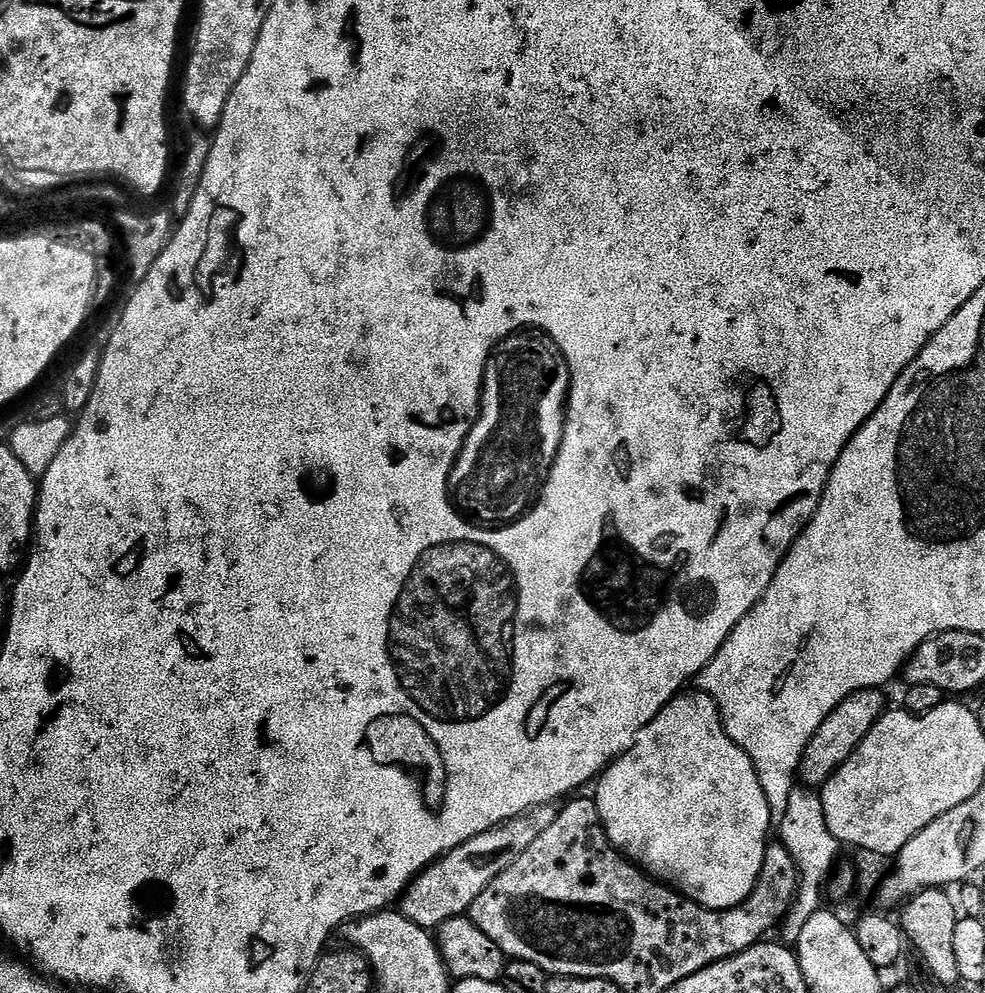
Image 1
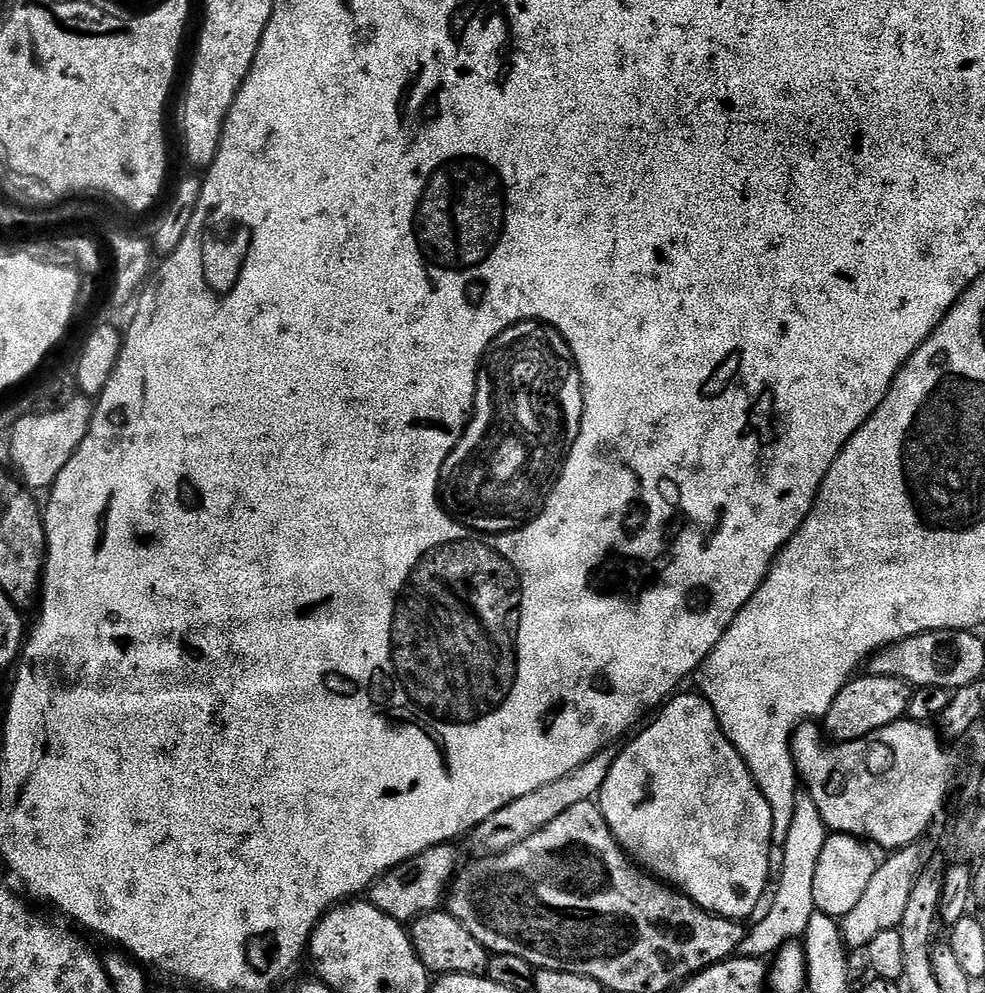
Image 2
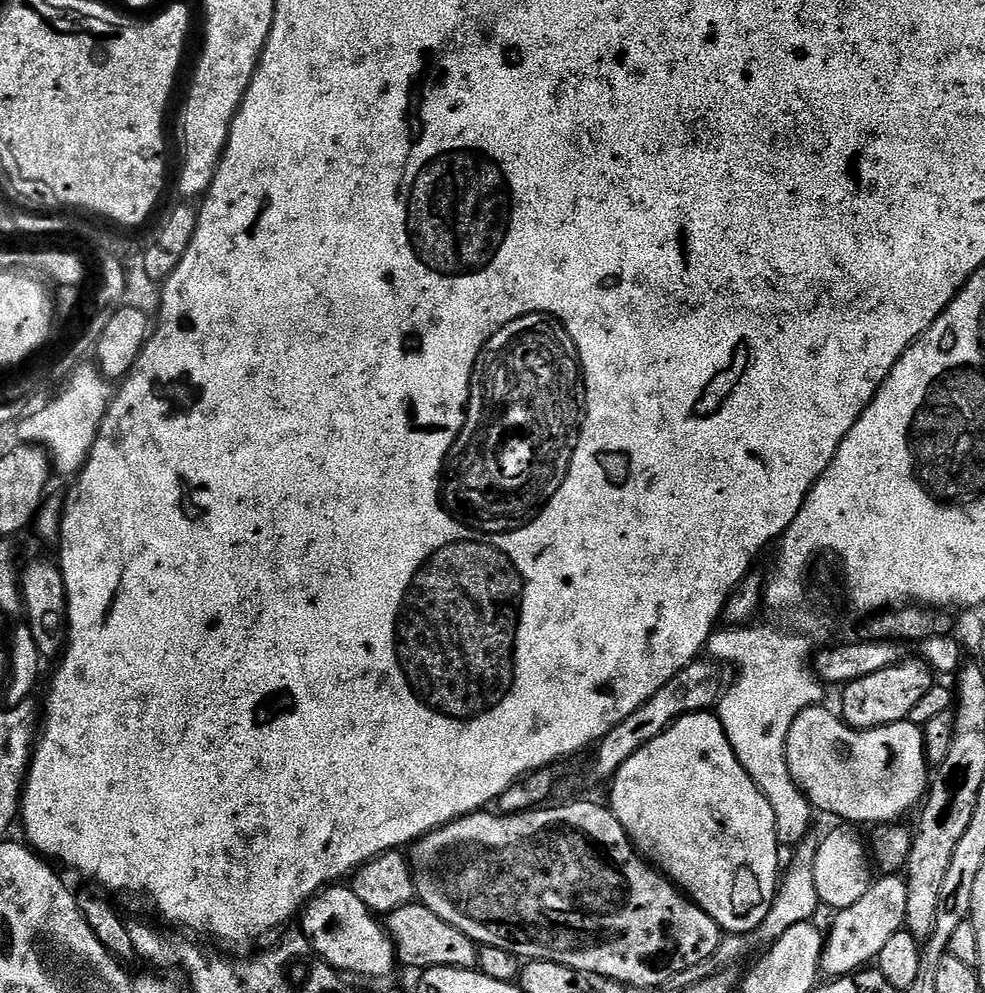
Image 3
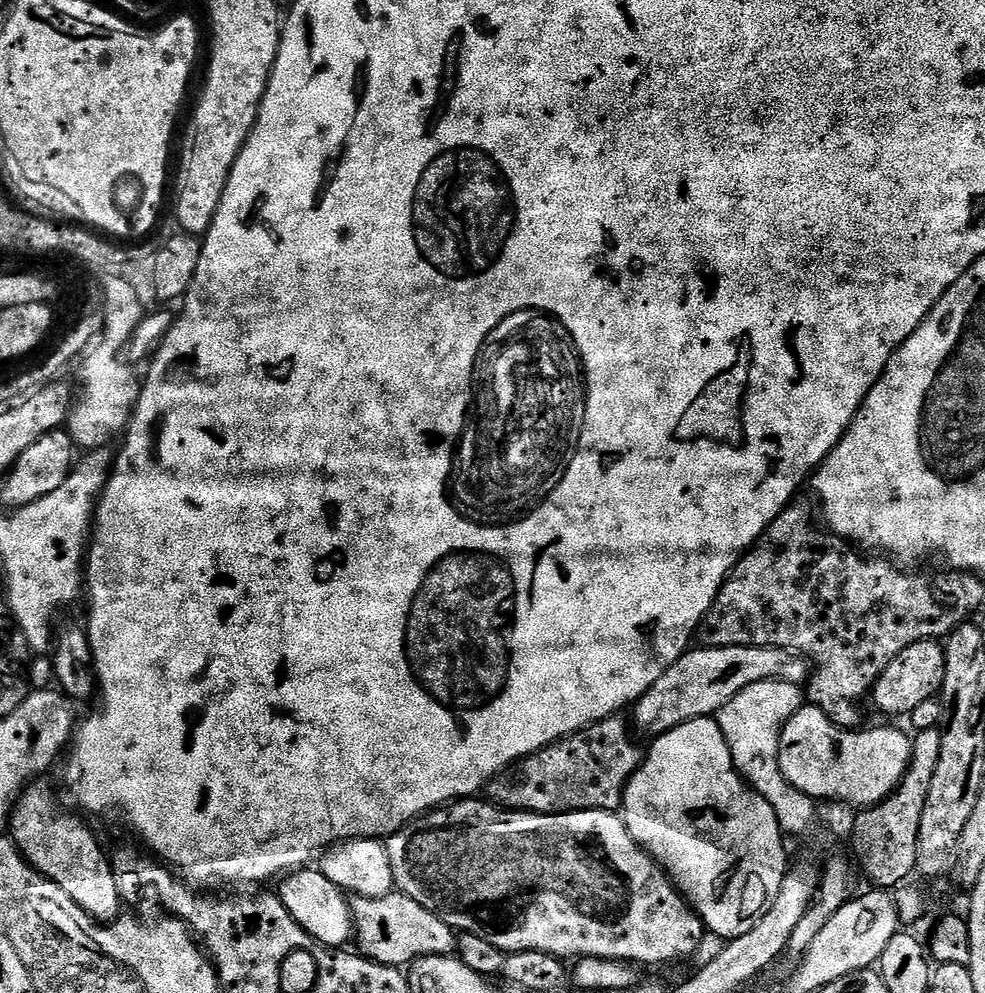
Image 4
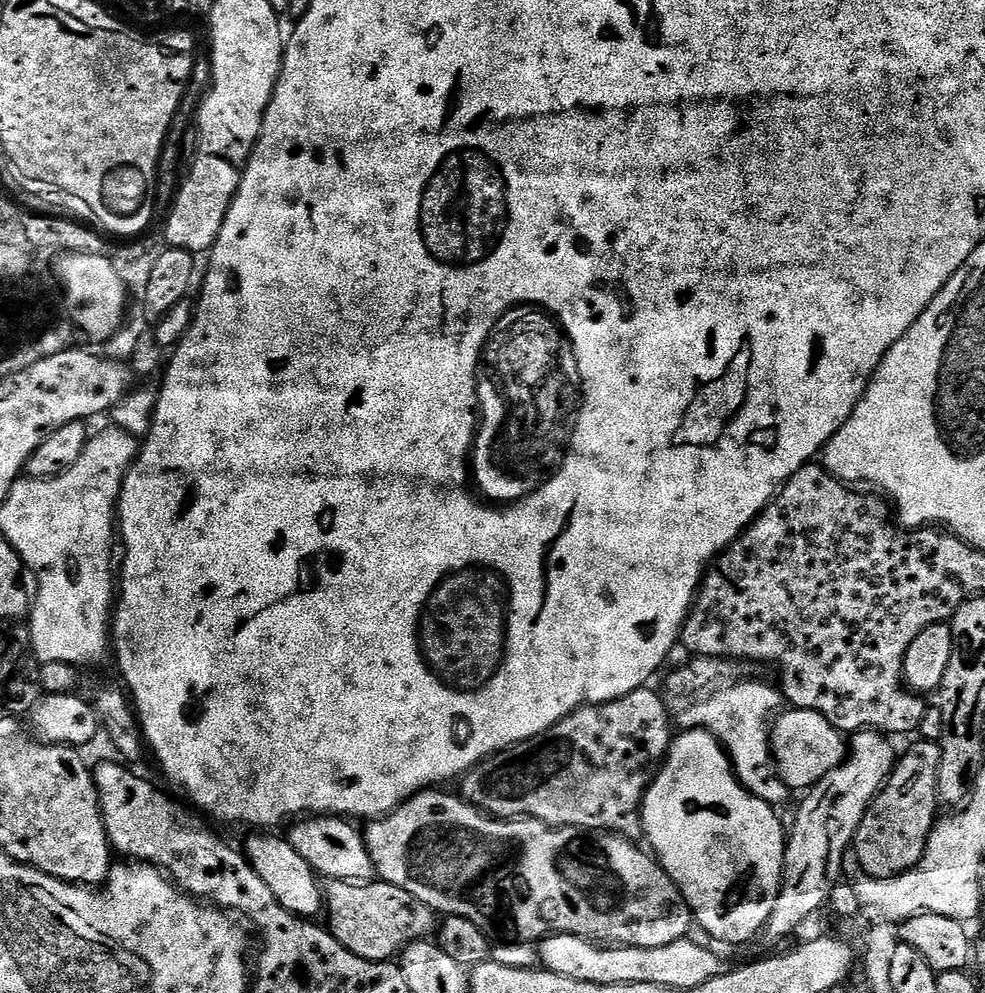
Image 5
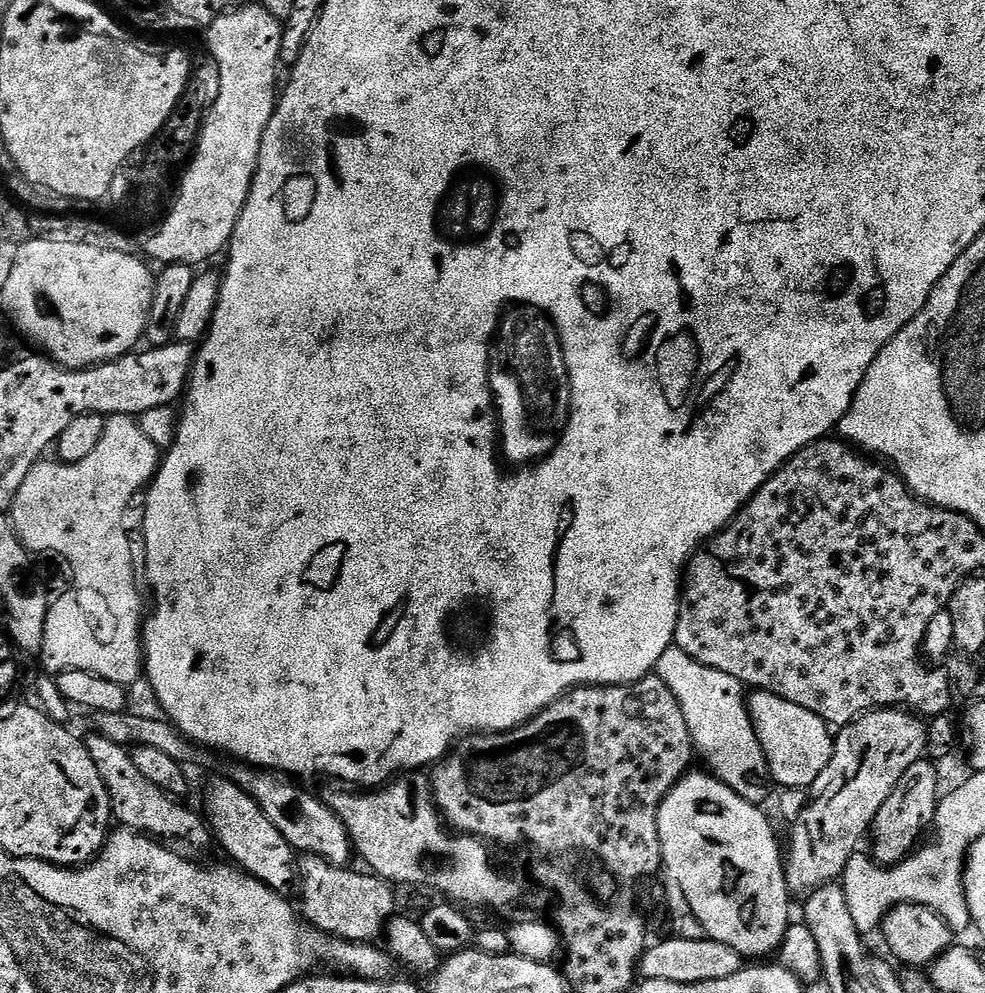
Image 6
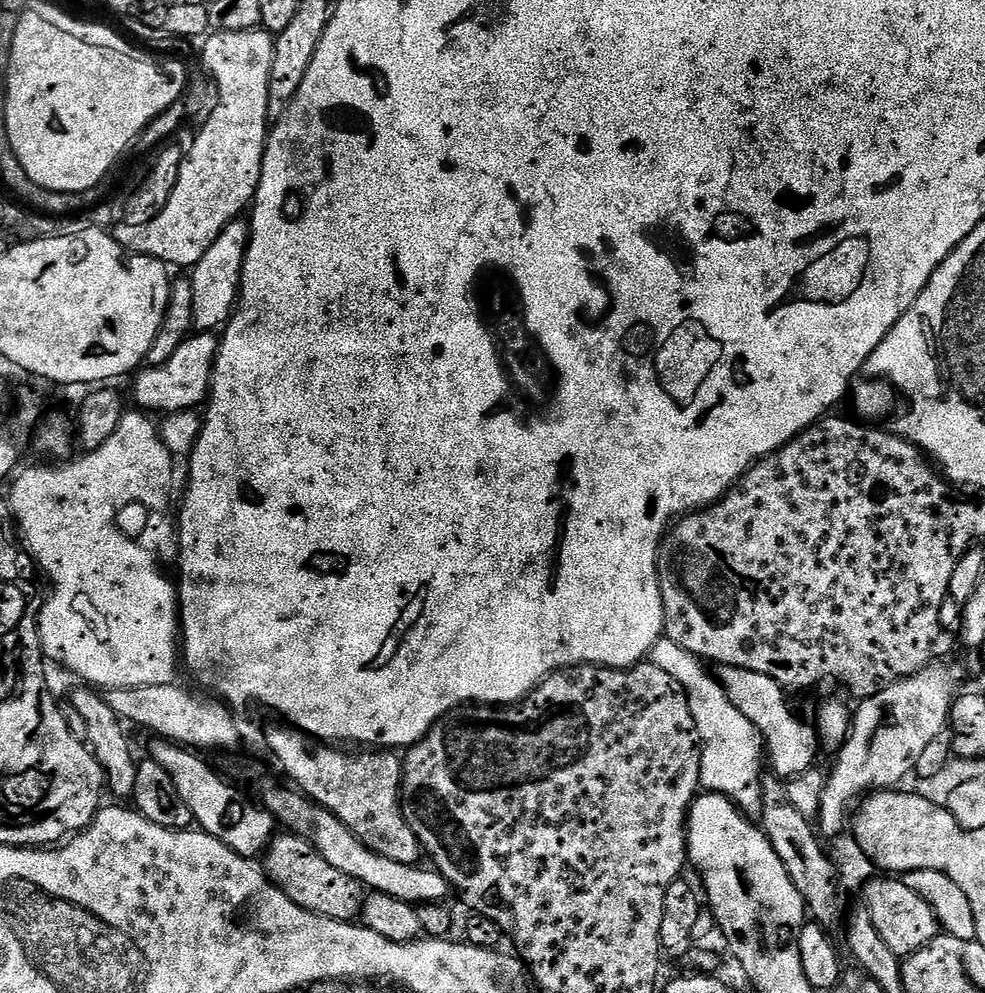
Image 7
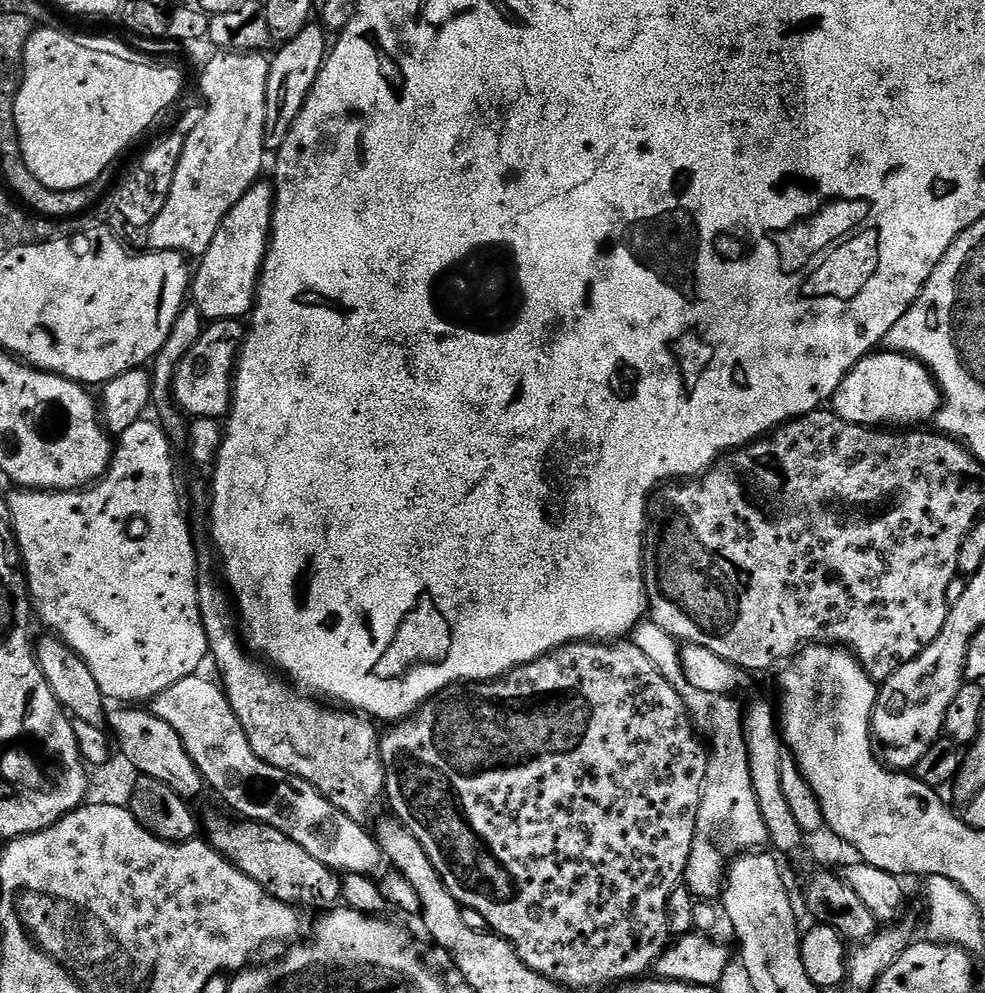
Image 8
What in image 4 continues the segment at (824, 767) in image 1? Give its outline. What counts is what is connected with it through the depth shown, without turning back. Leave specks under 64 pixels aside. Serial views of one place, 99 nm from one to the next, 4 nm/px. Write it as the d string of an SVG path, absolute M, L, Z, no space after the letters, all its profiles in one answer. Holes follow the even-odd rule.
M939 639L916 641L898 653L872 687L870 701L888 716L907 717L916 707L941 695L946 678L946 654Z

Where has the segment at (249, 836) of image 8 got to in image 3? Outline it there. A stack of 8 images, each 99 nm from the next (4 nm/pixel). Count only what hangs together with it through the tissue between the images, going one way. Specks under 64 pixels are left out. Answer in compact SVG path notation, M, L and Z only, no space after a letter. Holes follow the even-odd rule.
M413 902L398 910L387 913L386 931L396 948L396 958L401 965L415 970L426 968L470 968L478 964L478 945L462 930L450 926L450 922L442 922L434 910L425 904Z

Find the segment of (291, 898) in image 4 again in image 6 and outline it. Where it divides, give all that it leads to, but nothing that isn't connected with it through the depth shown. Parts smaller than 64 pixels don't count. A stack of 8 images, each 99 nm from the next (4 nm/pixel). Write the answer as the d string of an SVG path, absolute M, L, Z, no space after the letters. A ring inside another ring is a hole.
M227 778L216 780L204 796L203 815L217 845L224 847L224 852L235 867L241 868L249 876L262 882L268 888L281 894L297 883L298 856L292 847L278 834L278 826L266 818L254 798L250 798L237 784Z

